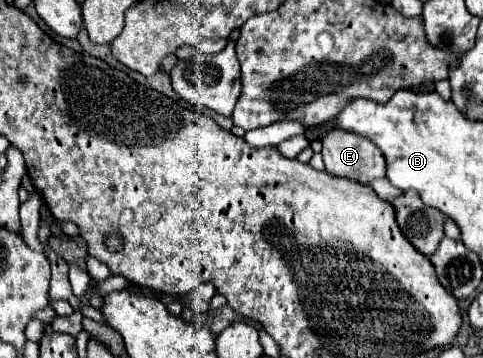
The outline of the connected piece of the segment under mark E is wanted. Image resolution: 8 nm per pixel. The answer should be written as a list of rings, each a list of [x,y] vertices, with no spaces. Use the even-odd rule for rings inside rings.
[[[329,130],[323,138],[325,170],[339,178],[351,178],[361,184],[385,178],[385,158],[367,138],[353,132]]]

